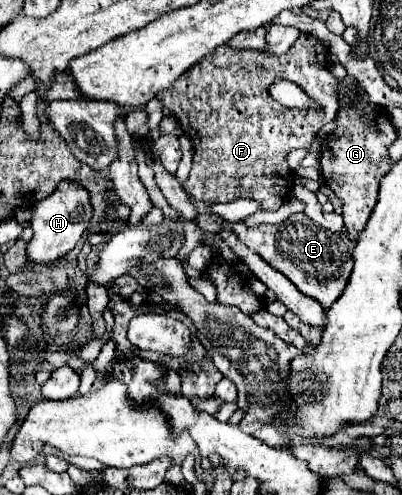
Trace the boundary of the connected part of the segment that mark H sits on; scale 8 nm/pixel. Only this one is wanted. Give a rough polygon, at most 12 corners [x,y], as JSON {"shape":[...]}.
{"shape":[[60,181],[32,209],[30,263],[70,253],[92,217],[90,193]]}

